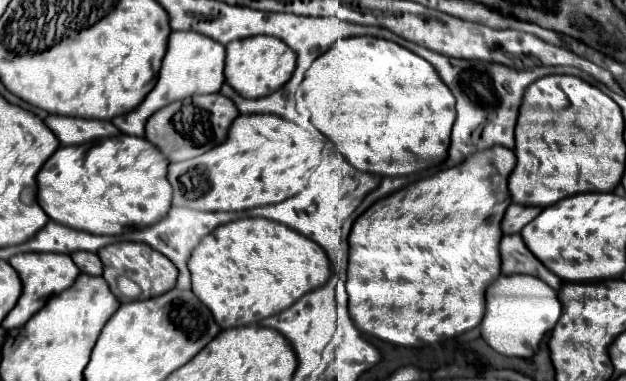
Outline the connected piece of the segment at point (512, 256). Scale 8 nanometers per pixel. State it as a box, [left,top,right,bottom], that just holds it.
[500,236,562,290]

